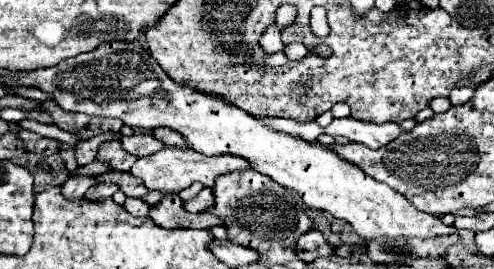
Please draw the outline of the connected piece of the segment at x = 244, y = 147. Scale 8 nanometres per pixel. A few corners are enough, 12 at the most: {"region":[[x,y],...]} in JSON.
{"region":[[131,41],[19,73],[65,111],[247,157],[375,237],[457,231],[327,147],[171,81]]}

